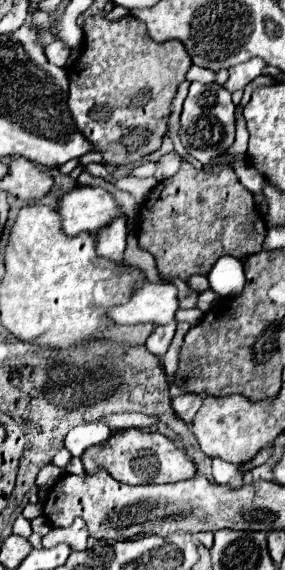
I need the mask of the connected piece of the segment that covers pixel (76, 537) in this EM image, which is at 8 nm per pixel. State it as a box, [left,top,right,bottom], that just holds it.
[42,518,88,550]

